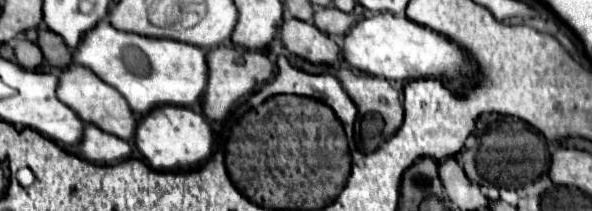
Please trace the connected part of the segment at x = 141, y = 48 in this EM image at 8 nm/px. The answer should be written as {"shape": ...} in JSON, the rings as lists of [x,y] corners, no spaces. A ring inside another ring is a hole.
{"shape":[[[103,19],[83,35],[81,43],[73,49],[73,59],[115,87],[135,113],[145,115],[157,105],[187,107],[203,95],[207,83],[205,53],[205,49],[189,43],[119,31]]]}

